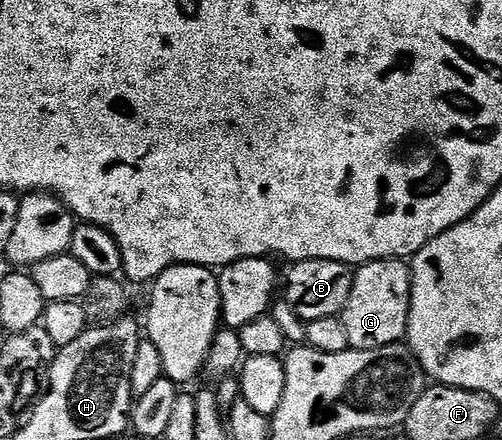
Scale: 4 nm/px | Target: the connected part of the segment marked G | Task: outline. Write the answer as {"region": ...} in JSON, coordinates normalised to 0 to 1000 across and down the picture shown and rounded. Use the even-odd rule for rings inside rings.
{"region":[[[799,586],[743,591],[737,600],[717,602],[705,616],[699,668],[677,714],[683,741],[691,741],[691,777],[697,791],[747,795],[797,782],[809,770],[821,639],[817,602]]]}

